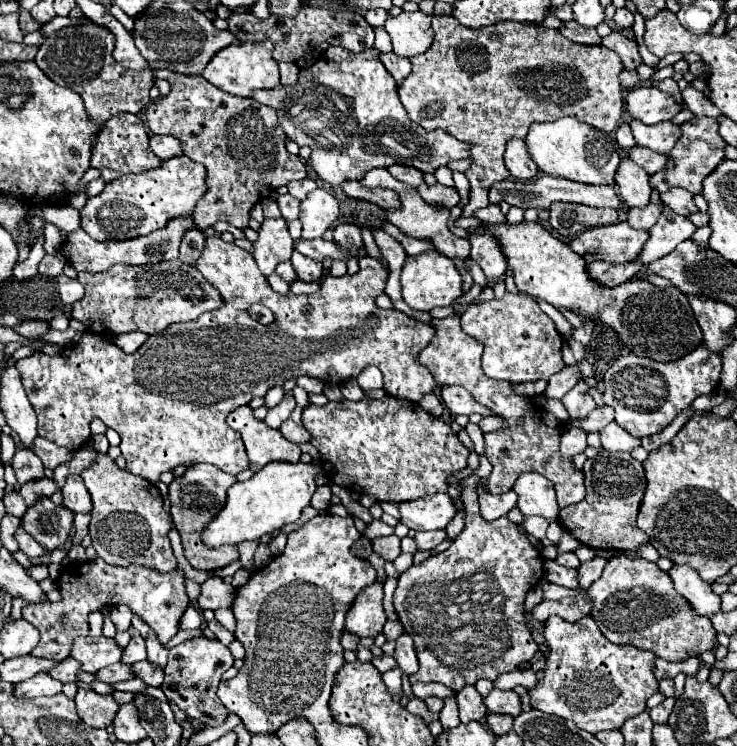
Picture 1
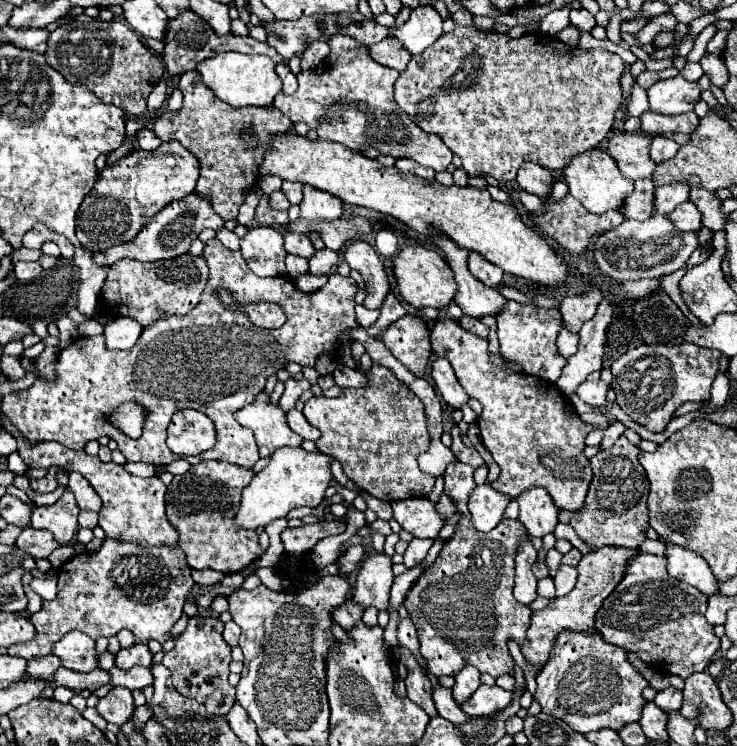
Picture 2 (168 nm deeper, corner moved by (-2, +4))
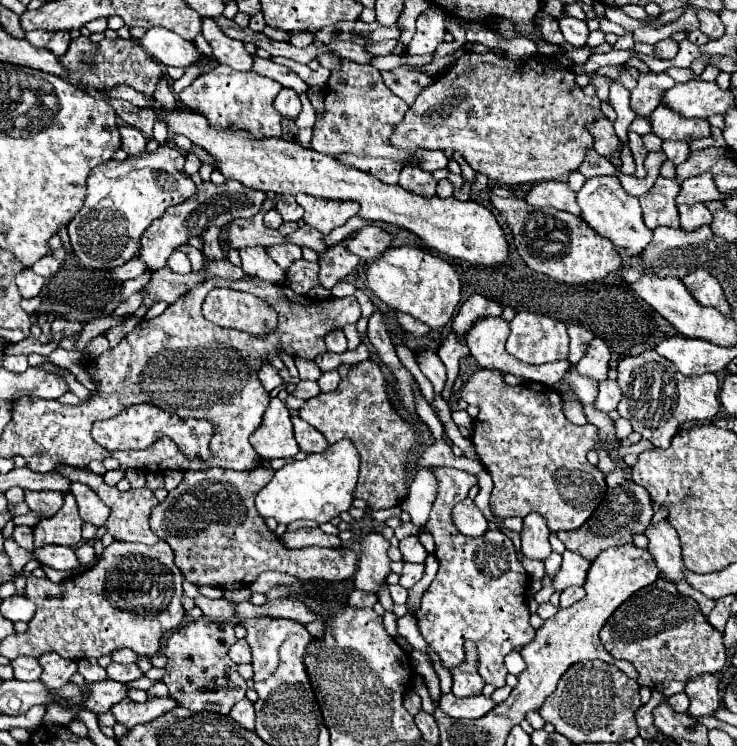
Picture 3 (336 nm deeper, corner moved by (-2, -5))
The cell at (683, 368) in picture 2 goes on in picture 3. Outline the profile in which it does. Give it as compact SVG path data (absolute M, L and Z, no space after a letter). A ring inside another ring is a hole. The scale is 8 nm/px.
M643 351L637 357L627 357L617 369L617 381L623 391L617 411L621 417L631 421L633 431L651 441L655 447L667 449L683 423L703 423L719 413L719 381L713 373L685 377L669 359L663 359L655 351Z

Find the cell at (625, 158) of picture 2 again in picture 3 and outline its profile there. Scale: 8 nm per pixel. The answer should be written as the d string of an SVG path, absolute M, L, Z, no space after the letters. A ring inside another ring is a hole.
M595 119L595 121L591 121L589 125L587 125L587 131L591 133L591 137L593 137L593 141L595 141L595 151L599 153L599 155L603 155L603 157L611 157L611 153L615 151L615 147L617 147L617 135L615 135L615 129L613 129L613 123L609 121L609 119Z

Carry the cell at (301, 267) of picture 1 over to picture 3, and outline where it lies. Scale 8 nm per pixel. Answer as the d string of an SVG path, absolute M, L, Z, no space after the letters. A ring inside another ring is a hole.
M345 241L329 247L323 257L319 259L321 271L319 271L319 279L321 279L321 287L325 289L333 289L343 277L347 277L357 265L359 265L359 257L347 251Z

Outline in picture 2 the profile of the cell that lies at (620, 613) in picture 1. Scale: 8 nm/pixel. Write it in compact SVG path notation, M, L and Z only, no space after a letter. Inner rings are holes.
M641 552L629 560L621 582L605 598L595 616L595 628L609 644L623 646L645 664L657 664L655 670L687 678L693 672L703 672L719 648L719 638L703 616L705 610L705 594L667 576L665 556Z

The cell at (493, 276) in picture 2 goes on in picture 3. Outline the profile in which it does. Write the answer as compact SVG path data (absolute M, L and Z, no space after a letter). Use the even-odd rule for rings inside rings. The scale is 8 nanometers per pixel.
M471 295L457 311L457 317L453 319L453 333L459 341L465 341L467 331L483 317L499 317L503 307L491 299L485 299L483 295Z

